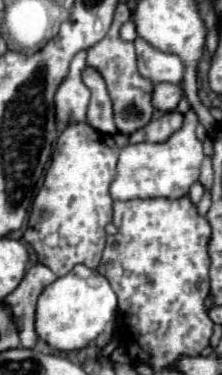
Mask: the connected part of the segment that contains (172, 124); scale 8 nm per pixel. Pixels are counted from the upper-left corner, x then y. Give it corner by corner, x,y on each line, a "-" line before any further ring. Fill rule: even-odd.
168,112
156,120
152,120
150,124
146,124
146,128
140,128
138,132
130,134
128,142
130,144
138,144
138,142
150,142
150,144
162,144
166,142
174,132
178,132
178,128
182,128
184,124
184,116
180,112

